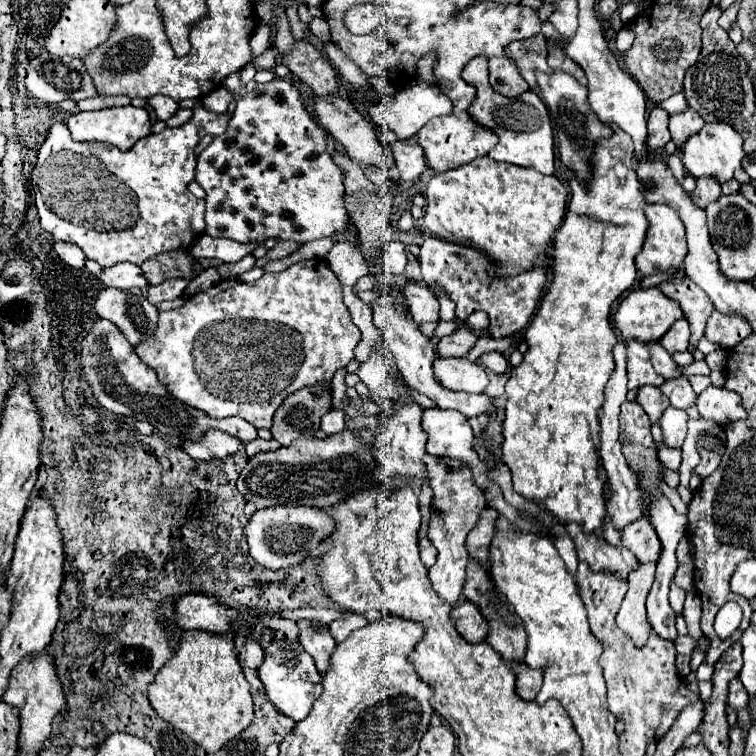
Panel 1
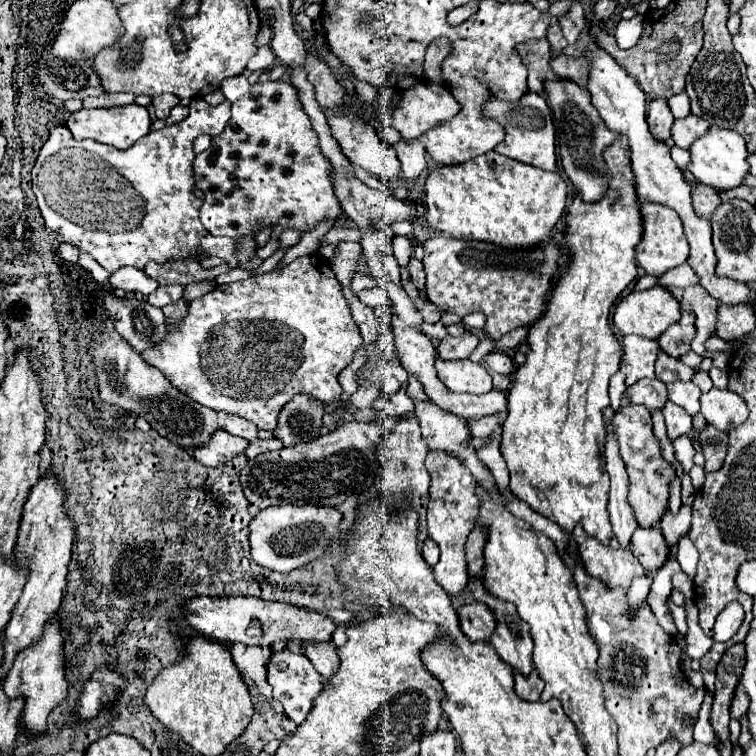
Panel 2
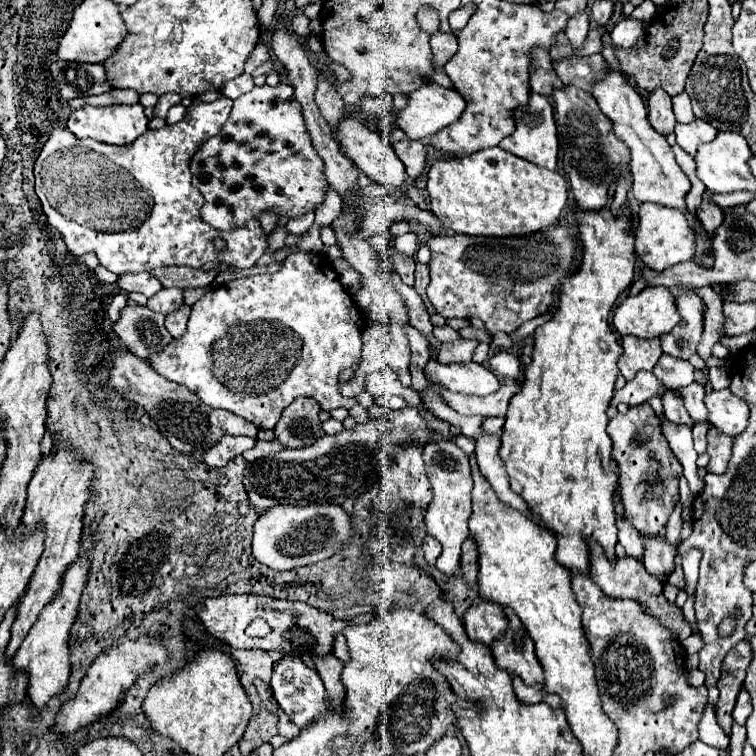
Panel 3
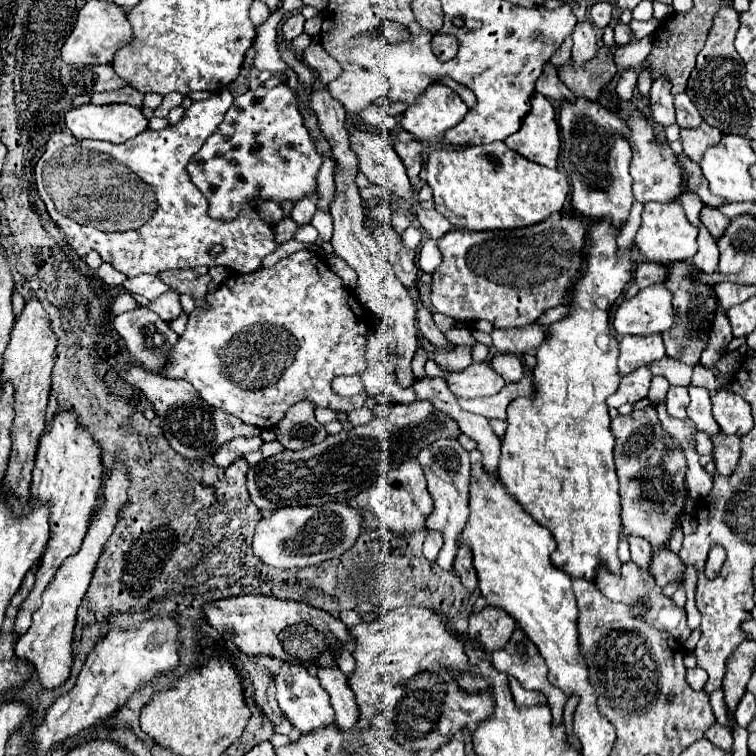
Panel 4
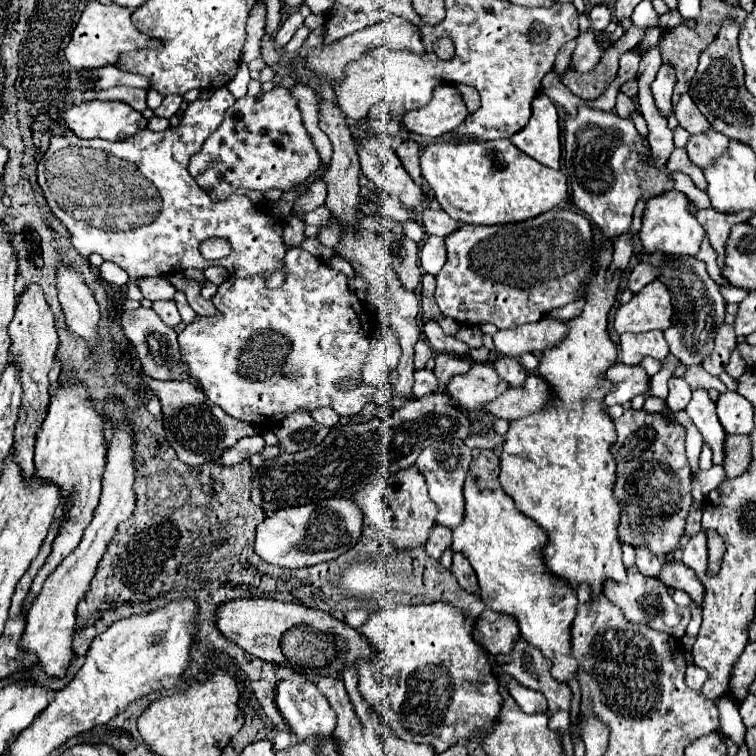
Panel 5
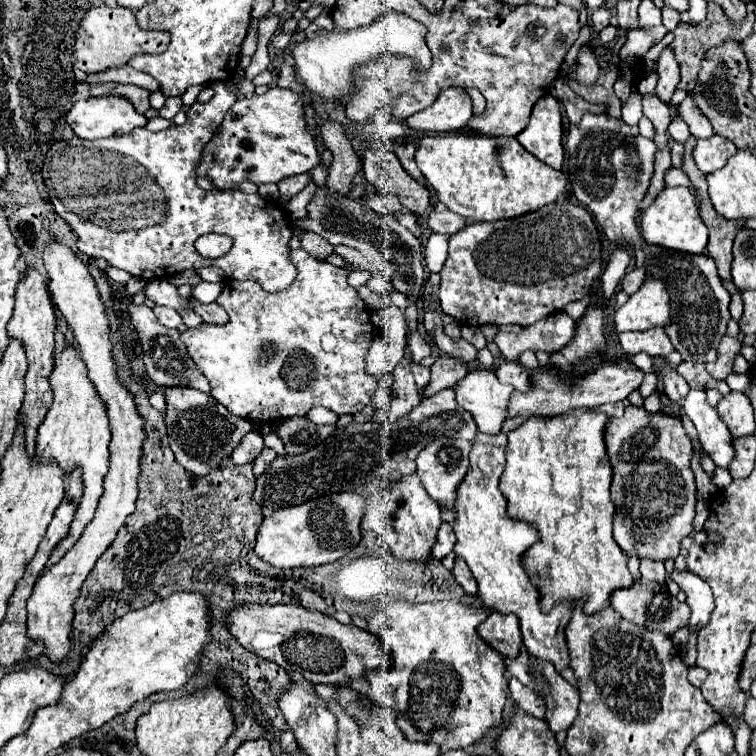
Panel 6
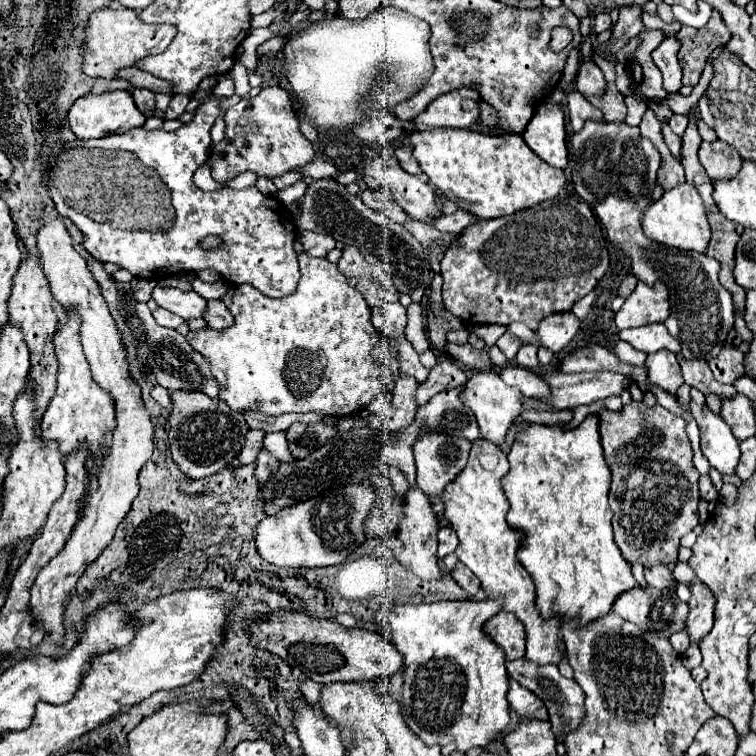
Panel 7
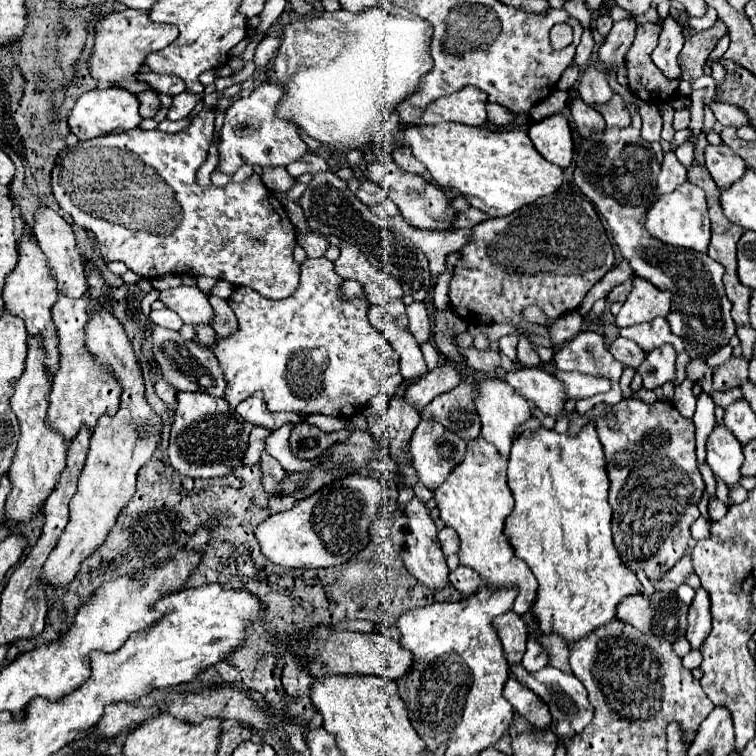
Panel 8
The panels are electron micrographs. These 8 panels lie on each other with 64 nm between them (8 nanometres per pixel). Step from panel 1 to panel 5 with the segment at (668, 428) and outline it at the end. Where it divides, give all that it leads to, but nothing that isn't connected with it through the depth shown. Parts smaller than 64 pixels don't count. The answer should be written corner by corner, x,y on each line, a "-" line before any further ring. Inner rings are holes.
670,378
668,386
670,386
670,394
666,398
666,406
672,412
684,410
686,404
688,404
688,400
690,400
690,386
682,378

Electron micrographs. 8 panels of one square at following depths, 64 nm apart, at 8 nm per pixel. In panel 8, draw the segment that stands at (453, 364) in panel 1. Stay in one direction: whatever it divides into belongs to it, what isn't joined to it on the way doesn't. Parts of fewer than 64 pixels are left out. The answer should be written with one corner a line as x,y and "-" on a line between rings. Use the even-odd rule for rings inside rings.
486,378
486,380
482,380
478,386
474,386
474,390
478,392
478,396
476,396
476,400
474,400
474,406
476,406
476,410
478,410
478,414
480,414
480,422
482,422
482,434
480,434
480,436
482,436
484,440
492,442
492,444
498,448
498,452
508,458
510,446
512,446
512,434
514,434
514,430
516,430
522,422
526,422
526,420
530,418
530,406
528,406
528,402
526,402
512,386
508,386
506,380
502,380
502,378

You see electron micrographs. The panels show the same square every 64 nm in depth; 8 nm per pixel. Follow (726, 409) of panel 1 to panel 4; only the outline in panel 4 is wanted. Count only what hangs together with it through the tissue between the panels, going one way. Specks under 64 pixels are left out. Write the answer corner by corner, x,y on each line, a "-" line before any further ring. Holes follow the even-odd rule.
730,388
718,390
712,396
712,416
724,434
744,436
752,430
750,404
742,396
736,396

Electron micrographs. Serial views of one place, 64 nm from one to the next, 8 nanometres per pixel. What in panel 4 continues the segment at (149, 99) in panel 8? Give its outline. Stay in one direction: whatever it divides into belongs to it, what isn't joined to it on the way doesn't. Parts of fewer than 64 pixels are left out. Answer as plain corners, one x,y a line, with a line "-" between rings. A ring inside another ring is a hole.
124,86
112,92
102,92
102,94
92,94
92,104
130,104
142,108
142,98
144,94
136,92
132,86

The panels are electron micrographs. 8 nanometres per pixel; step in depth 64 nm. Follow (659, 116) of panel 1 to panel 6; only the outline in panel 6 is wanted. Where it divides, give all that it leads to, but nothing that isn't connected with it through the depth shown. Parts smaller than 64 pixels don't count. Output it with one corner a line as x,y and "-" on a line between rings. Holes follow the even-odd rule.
662,50
660,54
660,60
658,60
658,84
656,84
656,96
668,104
678,82
680,82
680,70
678,70
678,64
674,60
674,56
666,50

